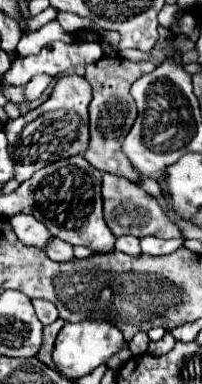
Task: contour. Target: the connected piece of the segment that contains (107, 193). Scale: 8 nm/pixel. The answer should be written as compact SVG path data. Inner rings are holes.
M104 174L102 180L102 200L104 200L104 220L116 238L132 234L136 238L156 236L156 238L182 238L180 230L166 218L158 200L142 190L142 186L134 186L126 182L126 178L118 178L114 174Z

